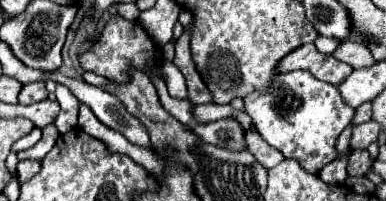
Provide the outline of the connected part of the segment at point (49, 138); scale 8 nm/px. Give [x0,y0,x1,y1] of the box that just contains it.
[18,125,58,161]

